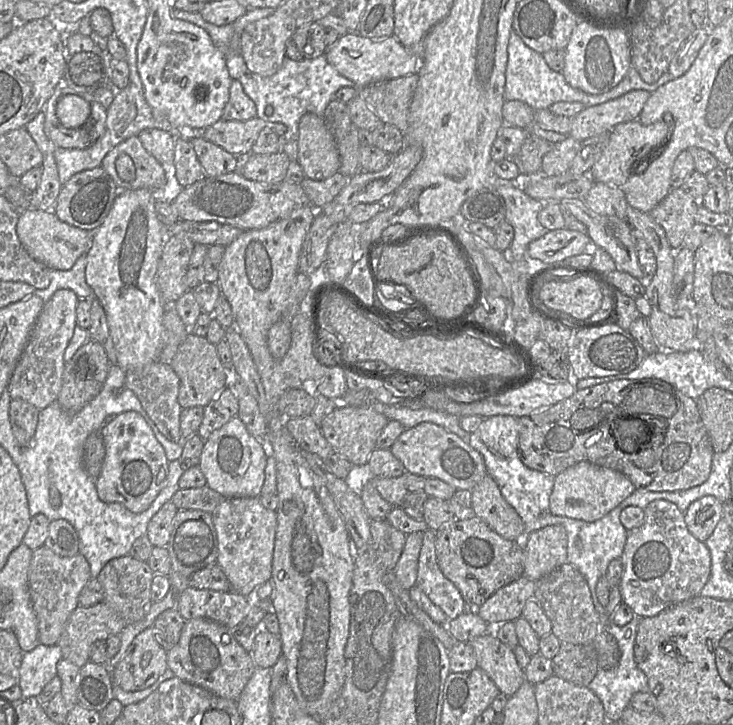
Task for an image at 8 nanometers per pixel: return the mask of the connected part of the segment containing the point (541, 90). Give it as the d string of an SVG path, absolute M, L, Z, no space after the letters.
M512 29L508 42L508 60L505 72L504 101L518 100L529 105L534 111L548 109L557 102L580 102L585 108L605 103L616 99L632 90L645 90L649 93L654 92L660 86L675 79L665 72L657 82L648 84L643 81L639 73L631 66L624 78L614 88L606 93L592 95L572 88L560 72L553 71L543 59L543 56L525 45L522 39Z

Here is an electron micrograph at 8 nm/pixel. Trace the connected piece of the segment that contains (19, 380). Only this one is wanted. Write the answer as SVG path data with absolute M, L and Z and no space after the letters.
M70 289L57 290L39 314L29 340L9 379L6 391L11 399L22 399L42 410L54 402L61 389L64 352L76 327L77 295Z

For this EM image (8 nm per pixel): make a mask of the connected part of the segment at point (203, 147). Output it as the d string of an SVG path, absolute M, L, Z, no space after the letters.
M202 137L189 139L206 177L216 177L239 170L239 158L222 147Z

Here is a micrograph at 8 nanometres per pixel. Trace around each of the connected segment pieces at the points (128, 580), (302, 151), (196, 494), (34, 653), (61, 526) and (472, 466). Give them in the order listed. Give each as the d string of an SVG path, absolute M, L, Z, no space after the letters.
M127 554L108 561L97 579L103 589L103 601L112 607L128 625L141 620L152 603L150 594L153 576L154 573L147 562Z
M313 113L304 114L298 128L297 162L305 178L325 180L340 167L340 156L334 137L323 117Z
M208 485L200 488L179 489L171 501L178 510L201 510L212 513L225 499Z
M39 643L32 651L23 654L16 673L17 685L23 699L37 697L45 685L56 676L57 663L62 658L60 647Z
M65 519L50 521L44 546L59 556L72 557L79 553L78 534Z
M430 422L405 429L390 447L406 472L425 478L438 478L456 490L472 490L488 474L482 455L458 435Z

